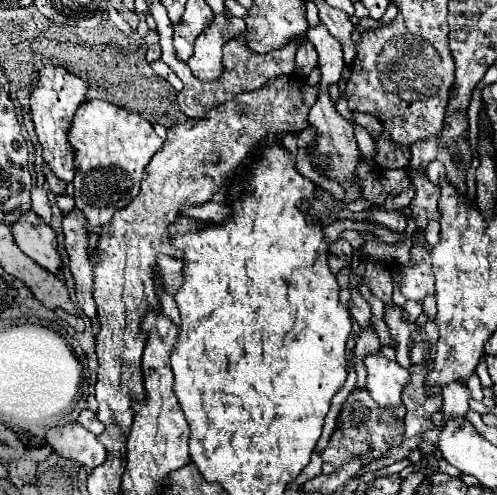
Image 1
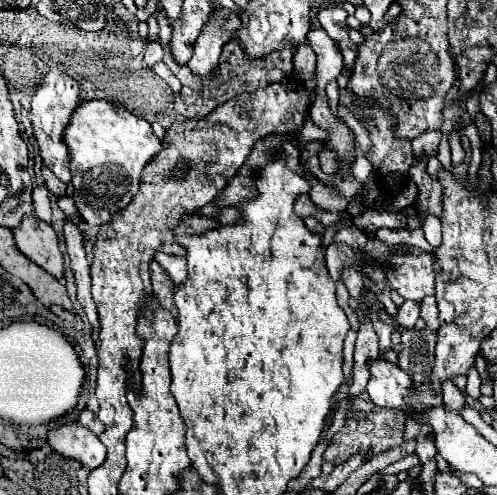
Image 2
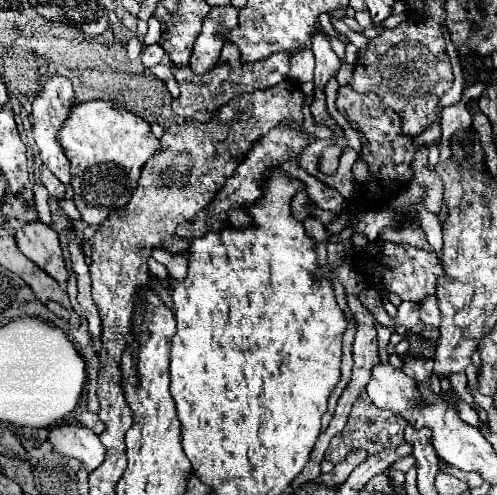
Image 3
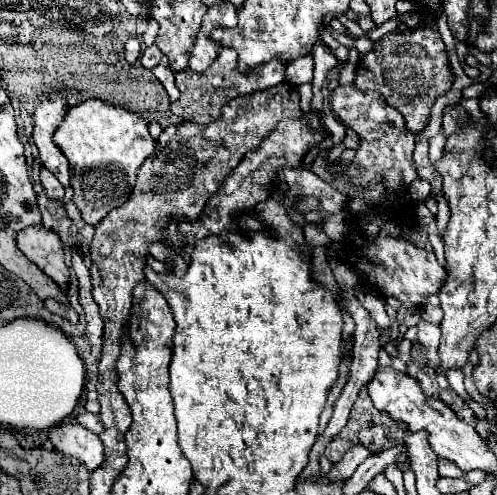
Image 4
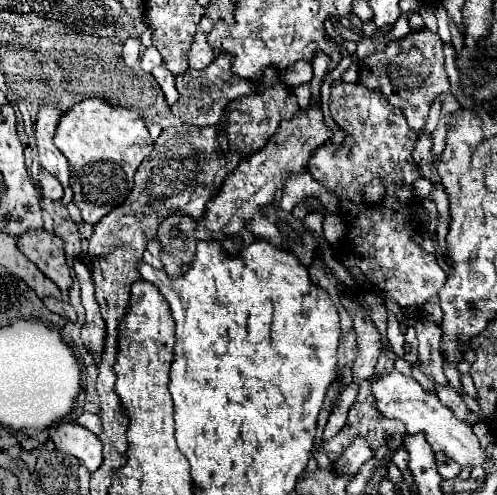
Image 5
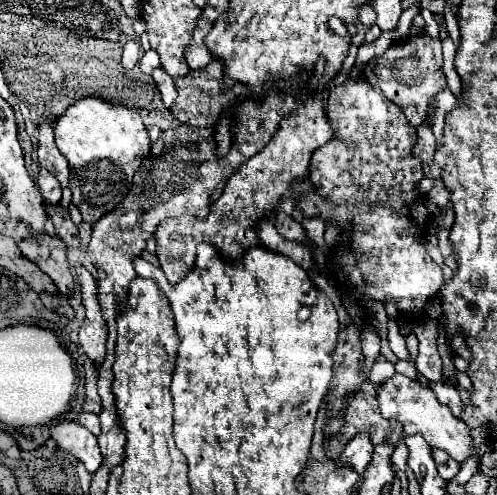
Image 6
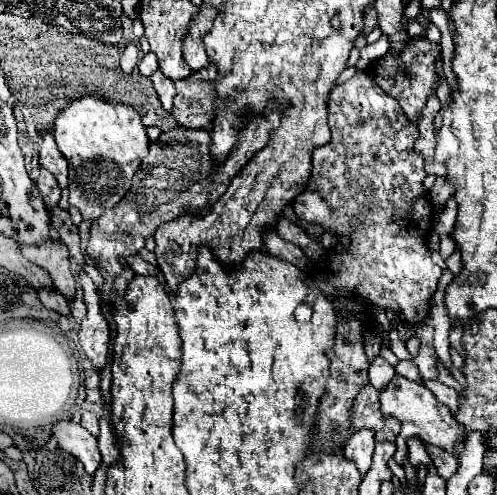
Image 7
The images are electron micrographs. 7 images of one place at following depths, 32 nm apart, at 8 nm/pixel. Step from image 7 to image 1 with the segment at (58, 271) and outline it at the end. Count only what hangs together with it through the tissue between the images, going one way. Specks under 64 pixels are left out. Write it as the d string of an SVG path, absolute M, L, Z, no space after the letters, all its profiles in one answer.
M34 210L24 212L24 216L16 220L16 224L10 224L10 232L18 248L28 254L36 264L44 266L48 272L54 274L60 270L56 234Z

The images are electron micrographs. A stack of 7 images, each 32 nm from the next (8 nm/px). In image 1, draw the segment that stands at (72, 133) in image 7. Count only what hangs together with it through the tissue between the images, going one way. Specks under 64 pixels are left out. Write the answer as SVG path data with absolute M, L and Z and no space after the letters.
M106 100L84 102L72 120L68 138L76 150L74 200L76 208L86 214L90 226L108 224L114 212L122 210L138 194L144 168L164 144L148 120Z

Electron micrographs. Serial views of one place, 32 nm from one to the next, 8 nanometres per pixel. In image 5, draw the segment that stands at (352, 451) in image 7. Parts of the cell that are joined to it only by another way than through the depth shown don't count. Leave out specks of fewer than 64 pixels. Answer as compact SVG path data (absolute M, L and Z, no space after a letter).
M356 438L340 456L340 460L334 464L334 474L356 474L360 470L360 466L372 458L372 450L368 448L368 444L362 438Z

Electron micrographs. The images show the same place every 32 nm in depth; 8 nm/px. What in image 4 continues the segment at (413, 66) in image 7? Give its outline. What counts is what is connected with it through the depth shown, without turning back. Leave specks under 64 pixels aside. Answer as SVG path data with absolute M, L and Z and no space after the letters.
M422 20L414 28L394 30L374 42L374 48L360 54L354 84L360 90L380 92L386 104L392 104L404 120L412 134L420 134L430 122L432 106L438 96L452 88L452 72L446 56L446 46L440 38L438 24L428 24Z

